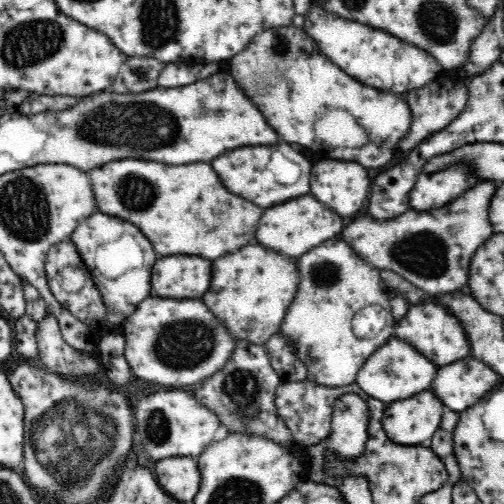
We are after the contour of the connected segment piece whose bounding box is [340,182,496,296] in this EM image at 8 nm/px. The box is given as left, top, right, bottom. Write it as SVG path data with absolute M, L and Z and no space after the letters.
M478 184L458 200L427 211L408 209L393 219L380 221L364 215L342 229L340 238L374 268L392 270L425 294L438 296L465 290L474 252L494 234L488 220L488 202L496 186Z

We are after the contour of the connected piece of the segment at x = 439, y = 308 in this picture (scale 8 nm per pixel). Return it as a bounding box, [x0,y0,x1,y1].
[394,302,470,366]

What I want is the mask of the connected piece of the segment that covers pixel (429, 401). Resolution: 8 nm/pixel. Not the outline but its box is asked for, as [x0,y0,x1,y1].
[383,389,444,445]

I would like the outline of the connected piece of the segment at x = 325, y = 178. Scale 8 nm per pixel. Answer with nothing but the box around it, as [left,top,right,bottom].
[310,160,373,217]

